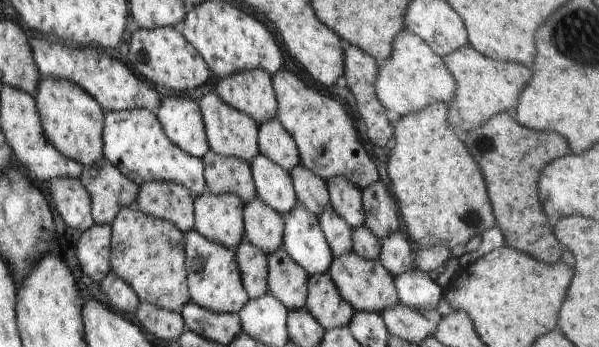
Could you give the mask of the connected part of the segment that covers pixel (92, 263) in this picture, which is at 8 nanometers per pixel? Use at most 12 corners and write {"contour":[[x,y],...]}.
{"contour":[[111,226],[78,235],[78,260],[92,281],[110,270]]}

